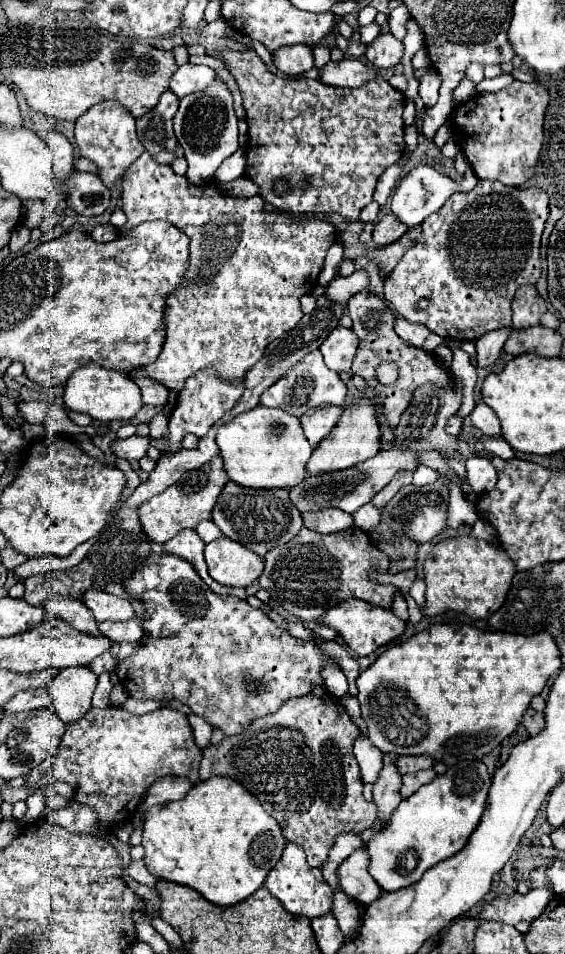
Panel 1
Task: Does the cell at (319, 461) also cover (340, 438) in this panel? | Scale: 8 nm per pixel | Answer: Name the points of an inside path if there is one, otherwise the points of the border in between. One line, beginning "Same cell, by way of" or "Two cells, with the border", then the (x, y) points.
Same cell, by way of (333, 452)

